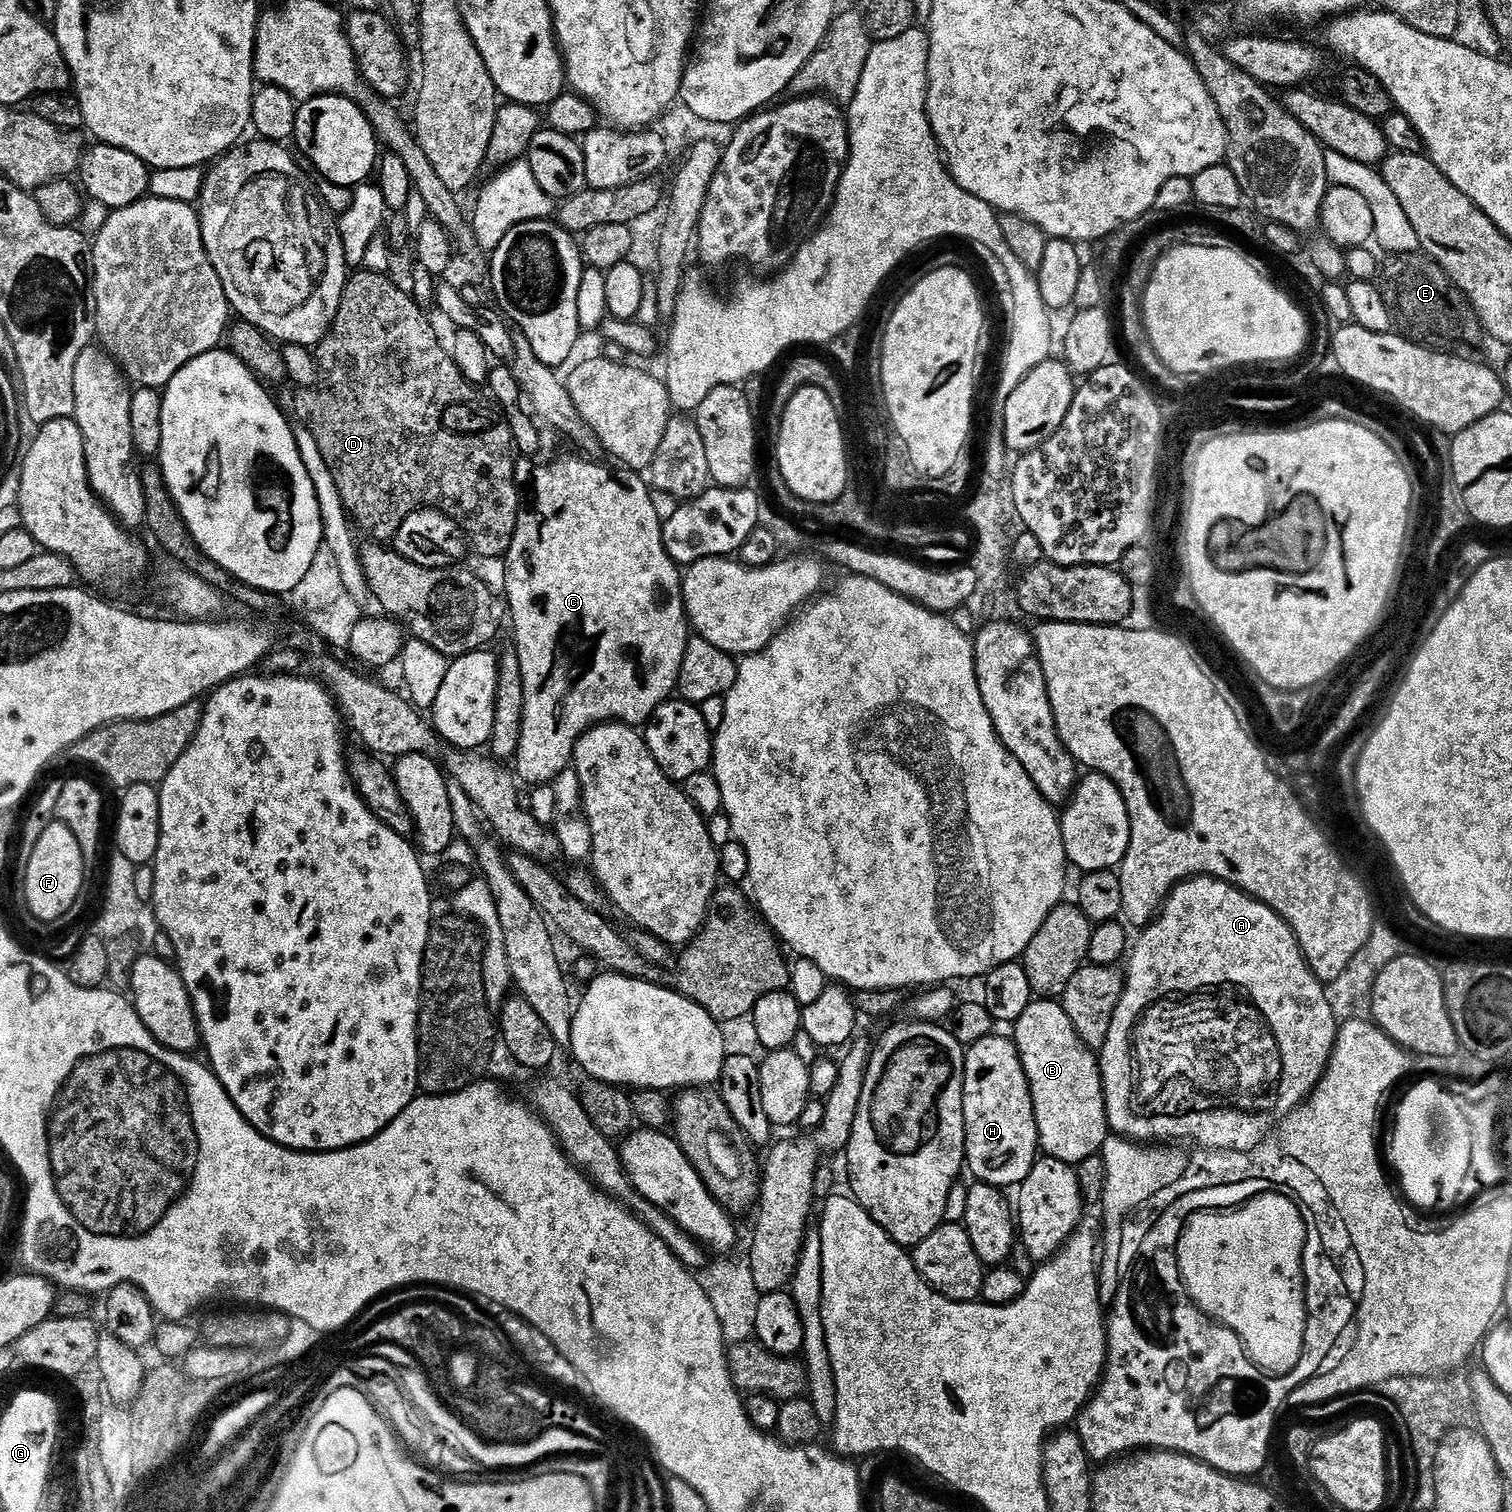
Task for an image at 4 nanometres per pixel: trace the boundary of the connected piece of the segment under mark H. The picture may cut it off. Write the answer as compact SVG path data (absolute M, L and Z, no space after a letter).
M998 1034L981 1038L964 1054L964 1159L967 1171L972 1171L977 1181L1008 1190L1011 1184L1023 1184L1036 1165L1039 1148L1040 1135L1034 1118L1030 1086L1015 1043L1009 1037L1007 1040Z

